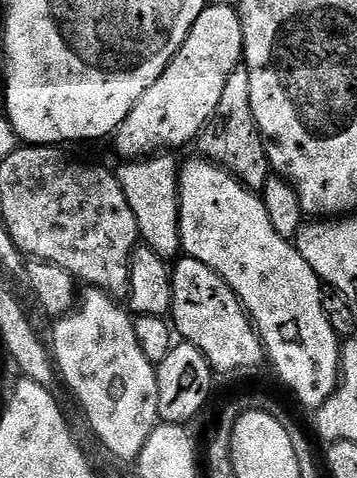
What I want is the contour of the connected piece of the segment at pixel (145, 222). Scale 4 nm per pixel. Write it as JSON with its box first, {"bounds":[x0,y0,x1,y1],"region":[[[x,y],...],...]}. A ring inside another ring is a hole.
{"bounds":[116,154,182,262],"region":[[[174,154],[148,156],[141,160],[126,160],[116,175],[132,214],[136,214],[138,235],[147,248],[156,250],[167,262],[173,261],[182,252],[180,236],[180,160]],[[174,256],[174,257],[173,257]]]}

